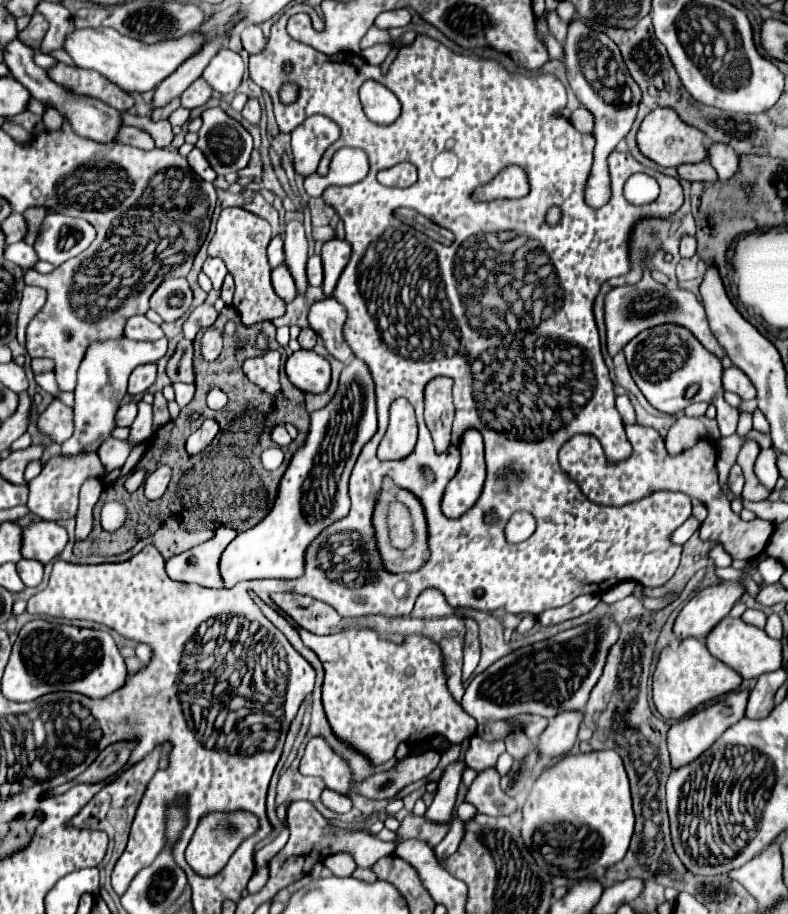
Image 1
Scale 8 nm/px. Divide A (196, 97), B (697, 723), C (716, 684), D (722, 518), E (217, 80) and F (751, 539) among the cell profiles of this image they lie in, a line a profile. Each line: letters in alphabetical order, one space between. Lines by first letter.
A
B
C
D F
E

